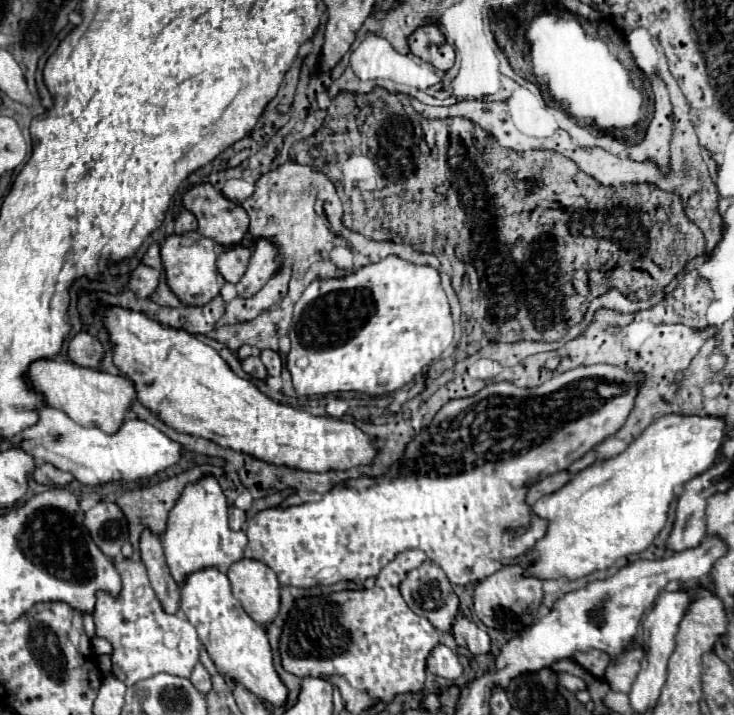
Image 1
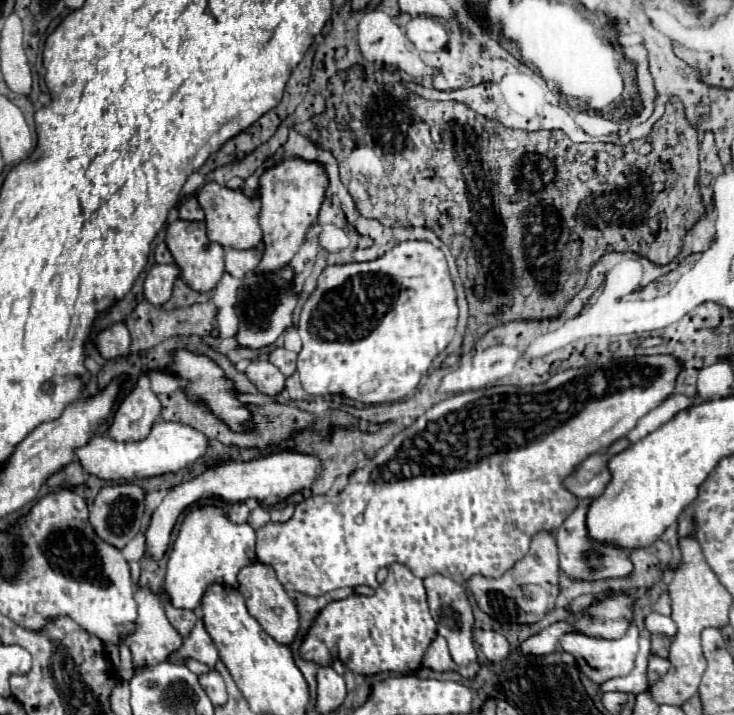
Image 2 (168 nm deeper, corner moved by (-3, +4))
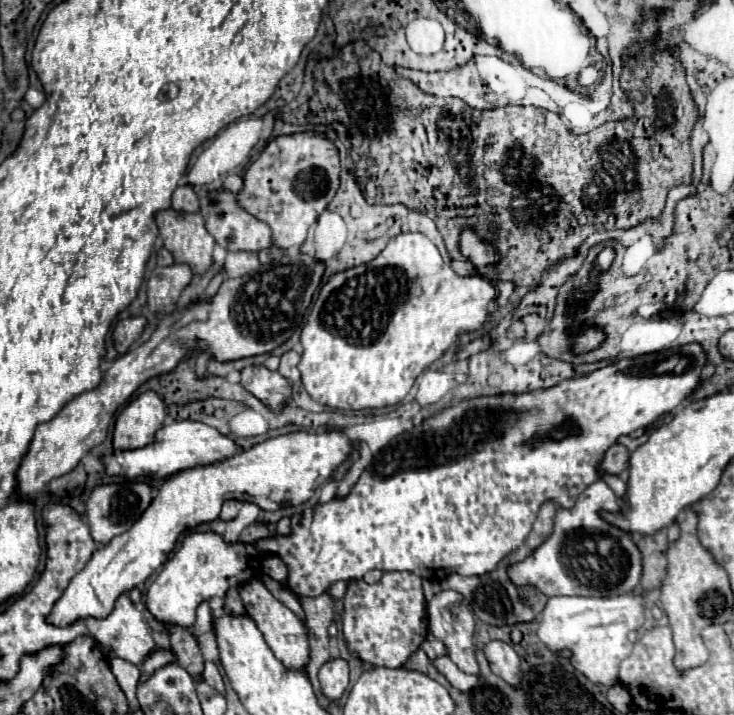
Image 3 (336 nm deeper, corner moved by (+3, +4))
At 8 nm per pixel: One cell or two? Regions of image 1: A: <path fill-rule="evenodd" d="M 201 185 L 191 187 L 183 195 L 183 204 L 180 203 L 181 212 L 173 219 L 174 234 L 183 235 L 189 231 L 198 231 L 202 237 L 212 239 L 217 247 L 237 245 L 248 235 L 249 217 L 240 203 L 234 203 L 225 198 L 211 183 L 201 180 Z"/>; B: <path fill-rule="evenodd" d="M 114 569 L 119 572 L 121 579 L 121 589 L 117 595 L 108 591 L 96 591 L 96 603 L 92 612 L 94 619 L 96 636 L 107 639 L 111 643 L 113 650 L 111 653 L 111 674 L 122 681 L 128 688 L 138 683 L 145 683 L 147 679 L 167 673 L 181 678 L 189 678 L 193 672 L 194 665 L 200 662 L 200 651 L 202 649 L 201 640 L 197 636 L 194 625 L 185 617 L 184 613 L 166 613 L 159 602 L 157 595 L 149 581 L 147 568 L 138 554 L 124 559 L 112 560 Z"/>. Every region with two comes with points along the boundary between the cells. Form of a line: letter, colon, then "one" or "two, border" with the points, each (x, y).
A: two, border (181, 209), (188, 210), (196, 218), (196, 229)
B: one

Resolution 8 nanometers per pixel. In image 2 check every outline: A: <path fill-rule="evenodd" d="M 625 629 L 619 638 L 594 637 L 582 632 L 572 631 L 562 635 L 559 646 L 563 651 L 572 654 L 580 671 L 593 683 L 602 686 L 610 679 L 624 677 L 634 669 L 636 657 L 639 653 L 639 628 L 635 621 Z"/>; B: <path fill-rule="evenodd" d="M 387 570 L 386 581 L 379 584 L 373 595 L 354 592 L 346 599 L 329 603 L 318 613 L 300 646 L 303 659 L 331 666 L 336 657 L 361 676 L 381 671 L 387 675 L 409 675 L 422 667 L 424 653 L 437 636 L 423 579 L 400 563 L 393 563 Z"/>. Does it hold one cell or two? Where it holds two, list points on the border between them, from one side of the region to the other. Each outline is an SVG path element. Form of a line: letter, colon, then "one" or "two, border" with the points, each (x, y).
A: one
B: one

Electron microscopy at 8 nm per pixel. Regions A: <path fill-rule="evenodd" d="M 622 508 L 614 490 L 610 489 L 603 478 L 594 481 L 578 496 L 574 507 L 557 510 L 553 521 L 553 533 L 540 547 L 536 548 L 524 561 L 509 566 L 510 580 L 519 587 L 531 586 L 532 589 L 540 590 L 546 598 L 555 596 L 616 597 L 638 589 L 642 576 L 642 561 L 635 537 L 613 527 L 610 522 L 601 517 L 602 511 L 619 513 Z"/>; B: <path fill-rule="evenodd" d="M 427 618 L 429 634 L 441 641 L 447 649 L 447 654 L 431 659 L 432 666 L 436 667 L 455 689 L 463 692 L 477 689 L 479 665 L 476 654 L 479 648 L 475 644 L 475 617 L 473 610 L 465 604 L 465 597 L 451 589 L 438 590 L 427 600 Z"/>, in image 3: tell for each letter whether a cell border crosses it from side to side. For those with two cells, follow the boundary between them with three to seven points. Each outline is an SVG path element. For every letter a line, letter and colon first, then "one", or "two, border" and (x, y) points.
A: one
B: two, border (447, 653), (447, 656), (464, 672), (478, 675)

